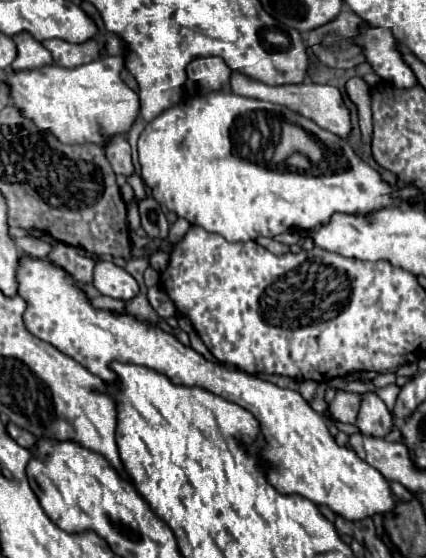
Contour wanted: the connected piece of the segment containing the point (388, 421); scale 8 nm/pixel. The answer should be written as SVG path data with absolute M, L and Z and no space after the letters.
M375 393L363 395L363 403L357 415L357 427L363 435L369 437L387 437L395 429L387 405Z

